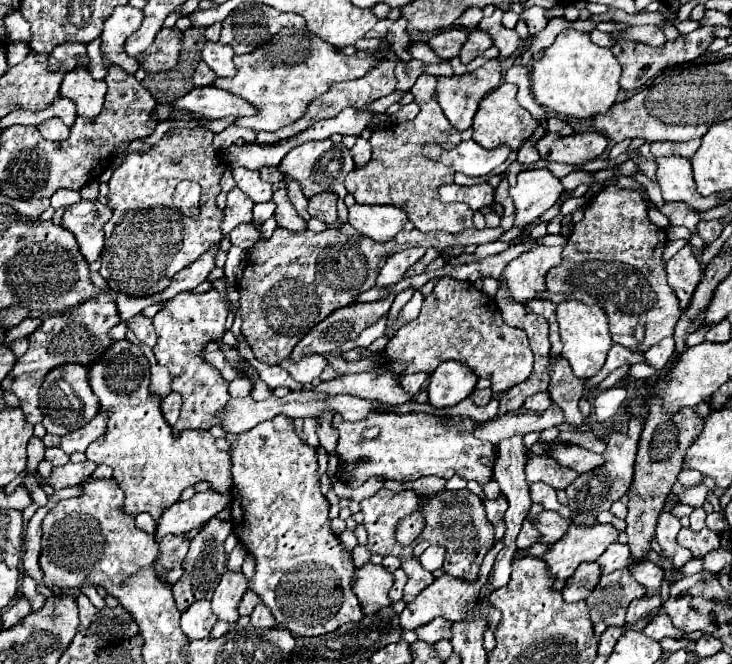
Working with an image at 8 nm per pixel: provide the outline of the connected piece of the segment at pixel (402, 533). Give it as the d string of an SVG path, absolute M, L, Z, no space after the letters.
M414 512L406 516L398 524L397 540L401 544L411 544L419 536L419 532L423 530L423 526L425 526L425 520L421 512Z

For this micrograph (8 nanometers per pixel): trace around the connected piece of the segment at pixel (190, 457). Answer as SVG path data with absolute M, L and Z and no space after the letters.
M127 338L111 342L105 354L89 366L89 384L95 396L99 398L99 414L107 414L107 432L89 444L85 454L95 464L109 464L113 468L113 478L125 492L123 510L127 514L137 516L139 512L149 512L153 520L157 520L157 516L161 516L161 512L169 504L175 504L179 500L179 494L185 488L197 482L209 482L211 490L219 494L231 492L229 442L225 438L215 440L209 432L201 429L183 430L179 438L175 438L171 426L161 414L161 398L157 394L151 394L149 390L149 360L137 344L129 342Z

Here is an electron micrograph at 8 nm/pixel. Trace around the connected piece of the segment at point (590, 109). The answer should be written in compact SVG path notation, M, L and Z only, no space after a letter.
M563 30L553 46L545 50L545 56L531 66L531 90L535 100L561 116L593 118L607 112L619 92L621 66L609 48L601 48L591 42L589 32Z

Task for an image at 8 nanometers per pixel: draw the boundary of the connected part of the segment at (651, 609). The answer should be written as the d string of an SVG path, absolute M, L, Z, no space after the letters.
M641 596L629 604L627 622L637 624L643 616L653 620L659 614L659 606L661 606L661 596Z

